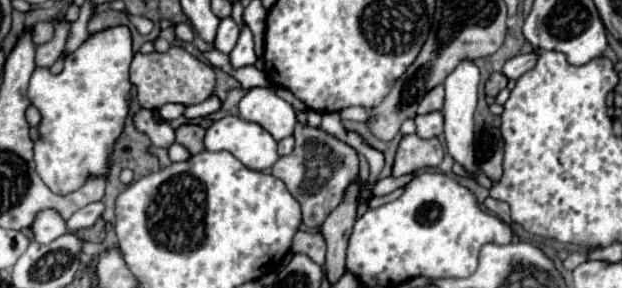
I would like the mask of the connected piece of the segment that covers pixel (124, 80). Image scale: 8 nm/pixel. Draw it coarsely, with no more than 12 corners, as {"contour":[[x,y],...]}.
{"contour":[[132,33],[34,69],[36,171],[68,195],[110,175],[130,111]]}

